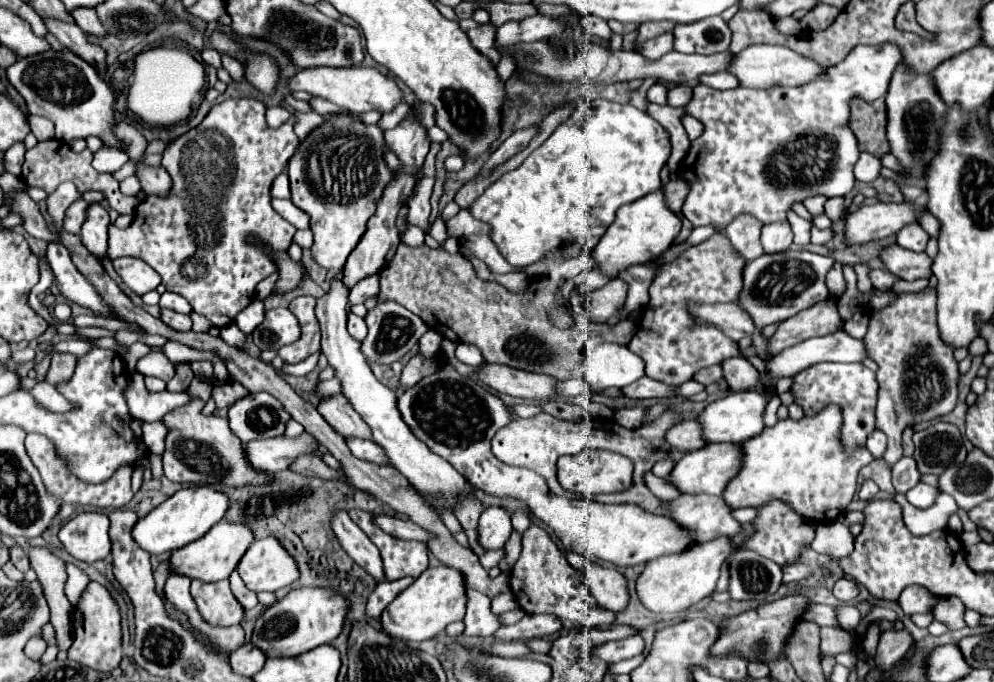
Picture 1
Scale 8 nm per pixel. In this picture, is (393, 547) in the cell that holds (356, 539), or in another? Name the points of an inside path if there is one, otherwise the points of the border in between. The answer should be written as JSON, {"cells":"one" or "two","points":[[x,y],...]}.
{"cells":"two","points":[[348,511],[350,518],[366,533],[366,536],[375,544],[375,547],[378,547],[385,579]]}

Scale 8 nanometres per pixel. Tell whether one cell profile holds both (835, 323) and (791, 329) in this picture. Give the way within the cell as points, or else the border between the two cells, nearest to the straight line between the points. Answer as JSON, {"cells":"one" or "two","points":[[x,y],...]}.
{"cells":"one","points":[[813,319]]}

